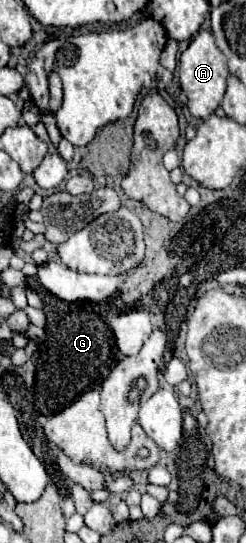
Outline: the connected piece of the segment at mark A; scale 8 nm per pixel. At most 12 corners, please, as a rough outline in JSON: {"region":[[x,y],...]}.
{"region":[[199,30],[179,58],[191,116],[205,120],[225,94],[227,60]]}

